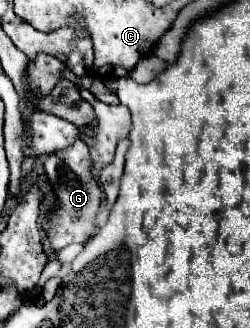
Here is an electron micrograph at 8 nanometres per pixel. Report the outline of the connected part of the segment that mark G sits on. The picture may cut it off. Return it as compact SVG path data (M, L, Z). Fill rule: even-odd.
M76 139L70 147L42 155L42 163L46 169L46 175L54 187L54 193L58 197L58 211L50 217L50 221L44 225L44 231L56 251L70 243L86 243L94 223L96 223L96 213L102 203L102 191L98 183L92 177L90 171L90 153L88 145L82 139Z

